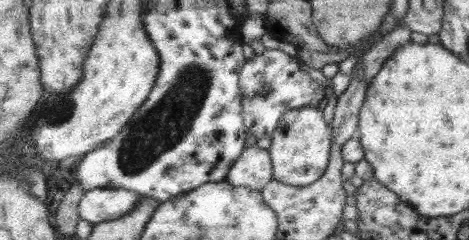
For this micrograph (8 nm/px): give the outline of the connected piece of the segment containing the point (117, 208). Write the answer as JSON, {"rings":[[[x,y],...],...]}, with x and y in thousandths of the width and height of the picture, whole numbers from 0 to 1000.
{"rings":[[[205,783],[179,800],[166,854],[171,908],[213,929],[222,917],[254,917],[286,879],[305,817],[288,792],[264,783]]]}

